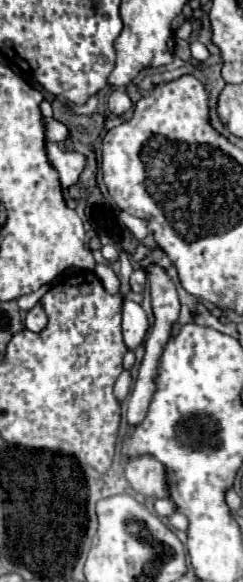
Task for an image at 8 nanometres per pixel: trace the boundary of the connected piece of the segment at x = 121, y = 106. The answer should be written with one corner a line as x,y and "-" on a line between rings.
115,89
111,95
109,95
109,101
107,101
107,107
113,115
125,115
127,111
131,111
133,103
129,99
129,95
121,89

